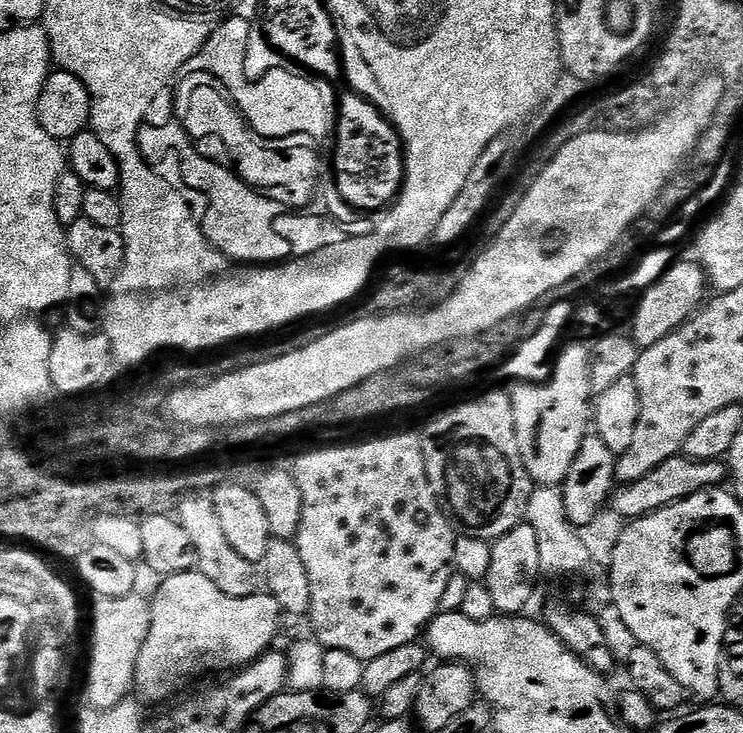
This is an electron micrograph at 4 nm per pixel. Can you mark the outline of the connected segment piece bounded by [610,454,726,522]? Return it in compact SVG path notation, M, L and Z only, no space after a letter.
M681 454L662 462L662 466L650 470L650 474L638 478L633 484L617 487L611 497L610 508L618 515L625 516L625 521L641 520L651 512L662 510L707 488L719 488L725 483L723 480L726 480L726 468L720 460L689 460Z

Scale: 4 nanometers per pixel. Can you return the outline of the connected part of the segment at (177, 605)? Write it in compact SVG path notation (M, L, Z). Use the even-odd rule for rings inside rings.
M199 570L165 576L159 581L160 589L156 597L151 597L152 621L150 634L138 654L136 663L135 691L140 692L141 701L149 700L152 704L160 704L168 700L179 688L184 688L188 680L195 676L204 676L207 672L231 673L248 664L253 664L260 656L273 647L272 639L280 628L282 613L276 599L267 594L257 594L246 598L230 598L230 594L222 594L210 578L206 578Z

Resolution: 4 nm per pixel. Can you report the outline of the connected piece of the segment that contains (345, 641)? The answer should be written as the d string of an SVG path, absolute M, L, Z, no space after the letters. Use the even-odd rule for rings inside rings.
M384 436L381 440L368 440L365 444L348 444L345 448L320 448L317 452L308 452L305 456L300 456L296 460L296 465L290 468L293 476L298 482L298 490L302 490L302 522L300 528L296 531L296 539L294 541L298 554L302 554L302 563L306 565L306 575L310 578L310 610L308 616L312 620L312 628L315 639L324 645L325 649L333 648L334 650L346 650L350 654L354 654L354 658L365 662L379 658L381 654L390 654L390 650L398 650L398 646L406 646L407 644L415 644L421 639L422 633L427 629L434 617L441 611L440 603L444 600L444 595L448 592L448 587L452 584L452 576L454 577L454 546L456 545L457 533L452 532L454 529L453 521L450 519L449 513L446 511L445 505L434 494L434 486L430 486L430 478L426 474L426 462L424 461L424 450L419 439L416 440L412 436Z

